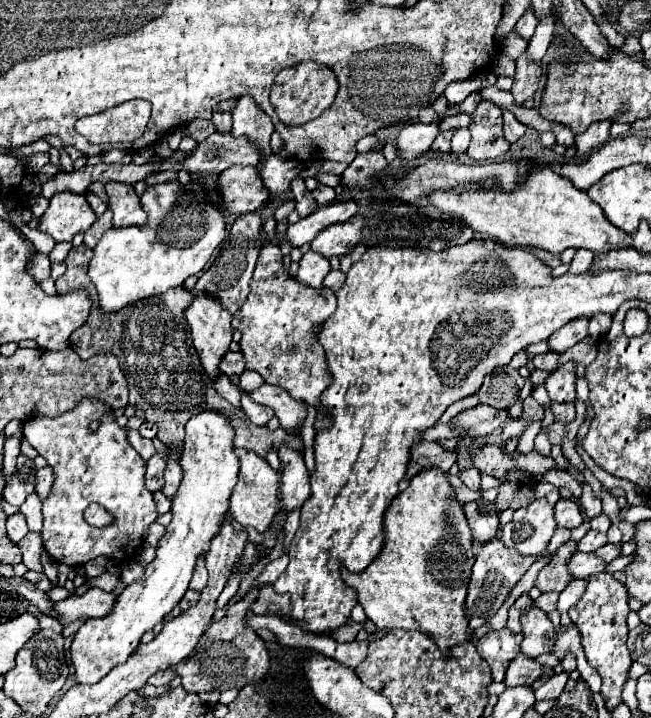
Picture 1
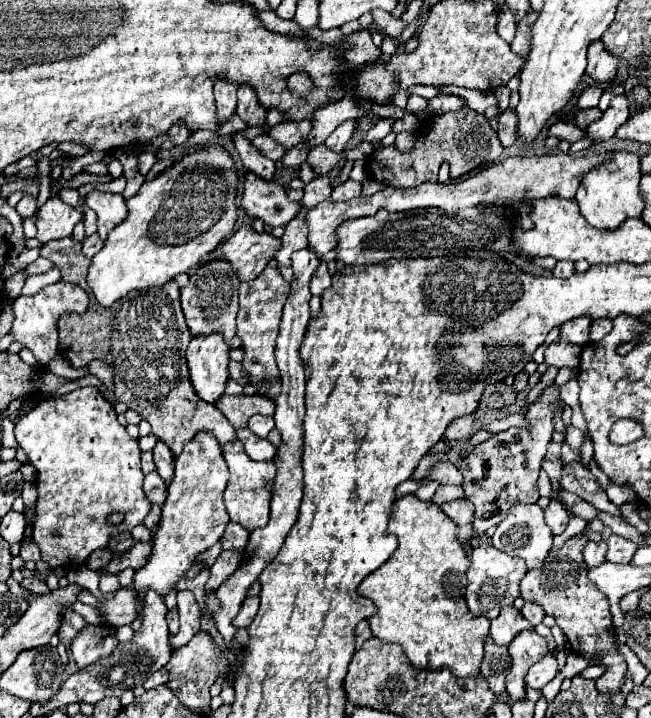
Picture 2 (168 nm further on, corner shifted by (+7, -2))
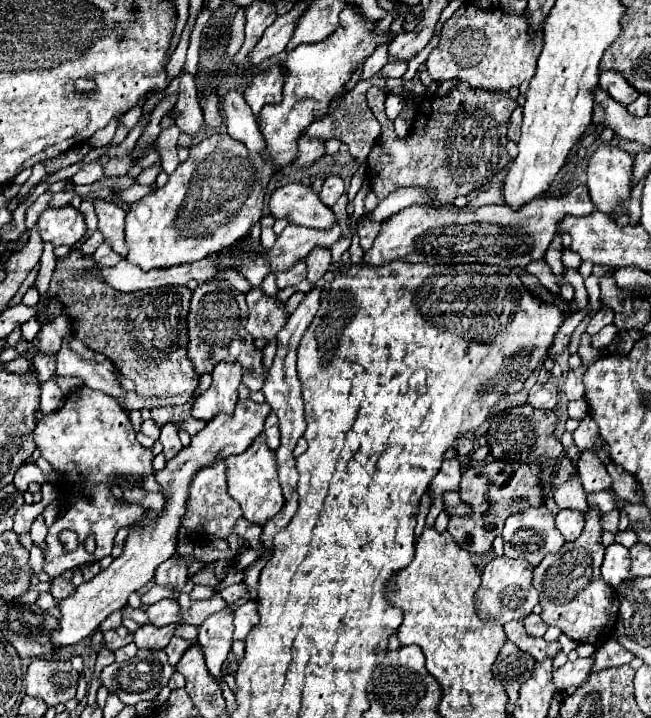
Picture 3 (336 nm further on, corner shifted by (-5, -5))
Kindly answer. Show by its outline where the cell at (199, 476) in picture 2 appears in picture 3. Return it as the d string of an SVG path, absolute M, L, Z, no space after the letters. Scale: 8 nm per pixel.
M224 460L216 462L210 468L200 470L190 486L190 498L188 498L188 508L186 516L182 520L182 526L196 532L198 536L216 536L216 538L228 538L232 534L232 528L236 520L242 516L240 504L228 494L226 490L226 470L224 470Z

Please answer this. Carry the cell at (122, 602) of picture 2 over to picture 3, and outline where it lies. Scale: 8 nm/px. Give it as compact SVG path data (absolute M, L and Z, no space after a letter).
M160 600L152 606L148 606L148 618L154 626L166 626L166 624L178 626L178 624L182 624L178 600Z

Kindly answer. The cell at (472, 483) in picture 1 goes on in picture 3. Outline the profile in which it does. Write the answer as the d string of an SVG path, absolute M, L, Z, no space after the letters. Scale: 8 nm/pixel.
M454 458L454 460L444 460L442 462L442 468L440 472L434 476L432 480L432 498L434 498L434 504L426 516L426 524L432 526L436 516L440 514L440 508L442 508L442 494L448 492L448 490L458 490L460 488L460 478L462 478L462 466L460 462Z

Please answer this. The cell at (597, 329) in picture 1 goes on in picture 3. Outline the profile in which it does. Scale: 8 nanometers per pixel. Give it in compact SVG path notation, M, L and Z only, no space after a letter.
M610 324L610 326L602 328L598 334L592 336L592 346L596 346L596 348L606 348L606 346L616 338L616 334L618 334L618 328L616 328L614 324Z

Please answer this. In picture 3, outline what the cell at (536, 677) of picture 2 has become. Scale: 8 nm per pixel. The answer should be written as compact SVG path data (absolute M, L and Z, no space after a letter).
M578 658L576 662L566 662L562 668L554 670L554 686L556 690L564 692L566 688L578 688L586 682L590 670L592 670L594 658Z

